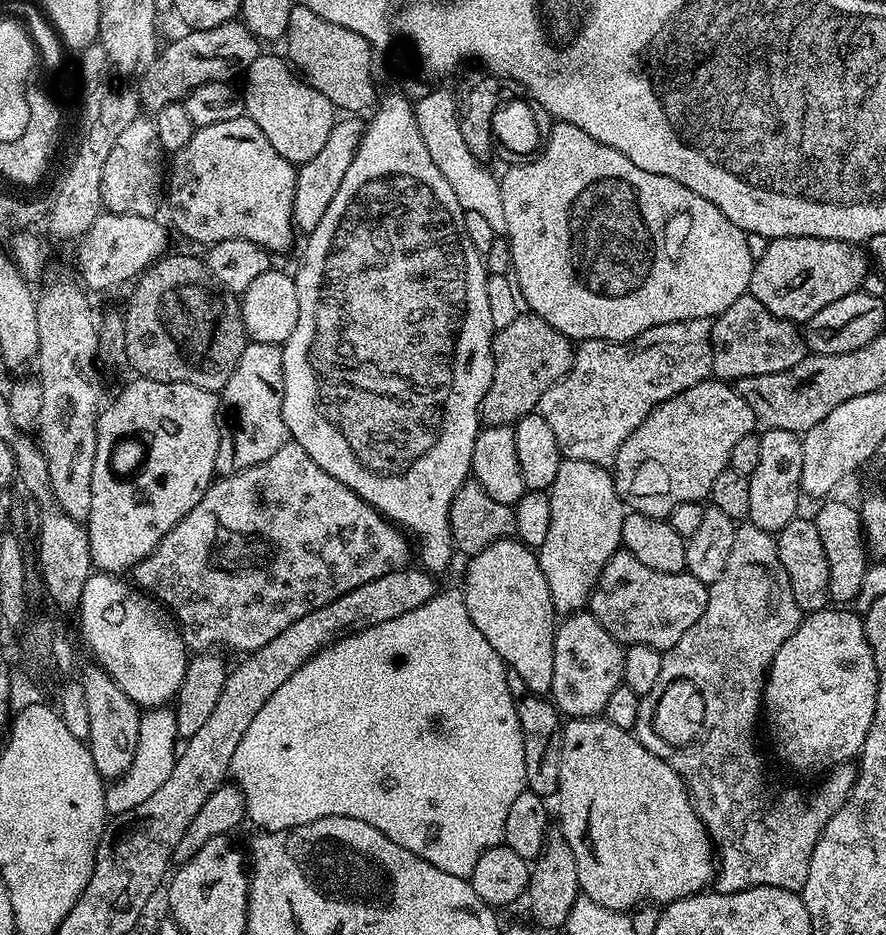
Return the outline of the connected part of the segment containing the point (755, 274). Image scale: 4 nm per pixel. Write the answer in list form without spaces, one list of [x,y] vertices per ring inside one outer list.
[[[791,236],[768,240],[764,253],[755,257],[752,265],[752,277],[748,292],[758,302],[766,306],[771,314],[778,318],[795,322],[806,322],[818,314],[818,310],[830,306],[830,302],[838,302],[838,298],[846,298],[846,294],[857,291],[863,285],[864,277],[870,271],[870,260],[860,244],[852,244],[849,240],[831,240],[830,238],[806,238]]]

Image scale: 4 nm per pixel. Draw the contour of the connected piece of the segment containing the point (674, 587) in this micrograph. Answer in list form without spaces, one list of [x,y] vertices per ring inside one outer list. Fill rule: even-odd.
[[[621,550],[612,555],[597,578],[590,611],[598,618],[598,622],[602,622],[602,626],[606,626],[606,630],[610,630],[620,645],[641,644],[667,650],[674,646],[674,642],[678,642],[678,638],[682,638],[682,634],[686,634],[686,630],[690,630],[690,626],[694,626],[694,622],[698,622],[698,618],[702,618],[702,610],[706,610],[708,601],[708,589],[709,585],[698,582],[698,578],[694,578],[687,570],[662,574],[658,570],[650,570],[650,566],[642,566],[634,554]]]

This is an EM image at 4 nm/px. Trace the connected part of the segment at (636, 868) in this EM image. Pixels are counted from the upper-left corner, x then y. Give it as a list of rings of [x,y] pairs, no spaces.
[[[600,716],[569,719],[558,736],[558,767],[558,832],[574,850],[583,895],[615,912],[628,912],[645,902],[663,906],[683,896],[694,896],[713,883],[718,872],[714,845],[692,805],[688,787],[665,760],[650,754],[629,729],[614,726],[614,722]]]

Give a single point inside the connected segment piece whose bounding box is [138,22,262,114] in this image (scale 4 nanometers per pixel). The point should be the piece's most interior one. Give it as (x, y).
(223, 52)

